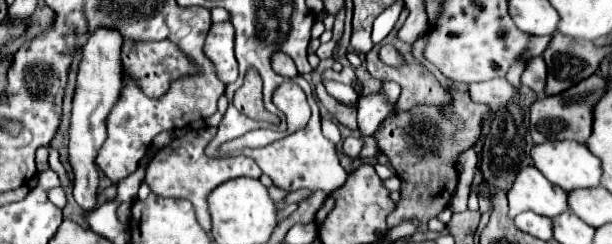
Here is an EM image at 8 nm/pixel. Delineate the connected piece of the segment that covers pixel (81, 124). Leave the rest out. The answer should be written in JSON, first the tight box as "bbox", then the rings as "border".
{"bbox":[69,29,123,211],"border":[[[97,29],[87,45],[83,47],[83,61],[77,75],[77,89],[73,97],[73,115],[71,115],[71,143],[69,143],[69,155],[73,165],[73,197],[79,203],[83,211],[93,211],[97,207],[97,183],[99,175],[95,169],[95,157],[99,151],[99,145],[105,141],[105,119],[111,111],[111,105],[115,105],[121,89],[121,45],[123,39],[113,29]]]}

